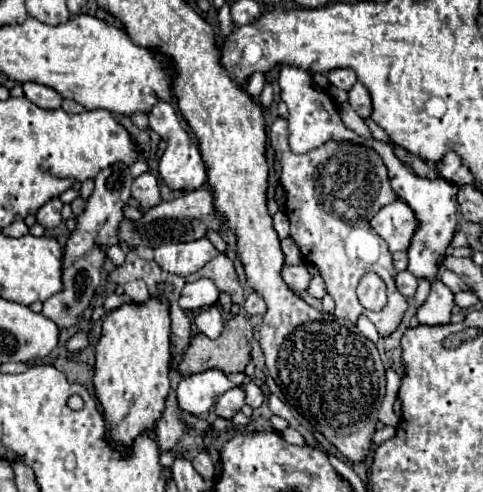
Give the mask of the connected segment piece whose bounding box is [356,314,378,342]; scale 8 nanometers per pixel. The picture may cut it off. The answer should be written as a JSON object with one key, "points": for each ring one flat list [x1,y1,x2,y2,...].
{"points":[[362,314,360,318,358,318,358,322,356,322,356,326,358,326,358,330,360,330,360,334,364,334,366,338,370,338,372,342,376,342,378,340,378,330,376,330,376,326]]}

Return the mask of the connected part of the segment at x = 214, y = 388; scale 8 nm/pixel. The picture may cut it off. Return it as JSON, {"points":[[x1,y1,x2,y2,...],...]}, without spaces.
{"points":[[206,370,184,376,176,390,178,406,180,410,190,412,194,416,206,414,216,404,216,400,232,386,234,384,220,370]]}

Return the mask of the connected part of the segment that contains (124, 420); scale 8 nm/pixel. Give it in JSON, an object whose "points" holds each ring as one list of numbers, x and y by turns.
{"points":[[150,296,142,304,122,304,106,314,102,322,102,336,96,344,96,374,94,388,104,408,104,418,110,424,108,438,118,446,126,448,138,434,152,430,164,410,164,398,168,394,168,372,170,372,170,304,168,300]]}

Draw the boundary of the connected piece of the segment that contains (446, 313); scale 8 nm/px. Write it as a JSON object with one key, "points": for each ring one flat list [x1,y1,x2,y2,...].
{"points":[[434,280,430,296,416,312,416,318,420,324,430,324,430,326,448,324,452,308,454,308,454,292,446,288,440,280]]}

